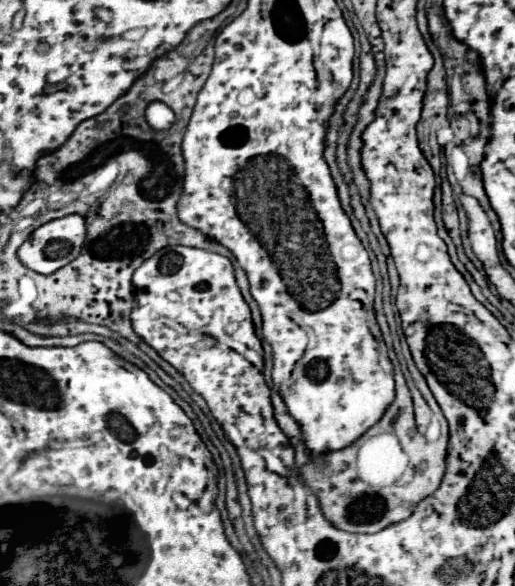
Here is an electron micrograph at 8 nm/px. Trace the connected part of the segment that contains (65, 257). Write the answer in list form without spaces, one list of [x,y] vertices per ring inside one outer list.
[[[66,215],[62,219],[54,219],[50,223],[44,223],[42,227],[38,227],[18,249],[18,257],[20,261],[42,275],[54,273],[60,267],[68,265],[70,261],[74,261],[80,255],[80,249],[86,241],[86,225],[84,225],[84,217],[80,215]]]

